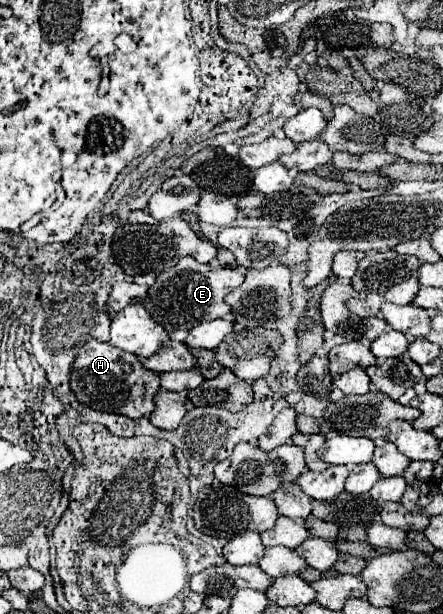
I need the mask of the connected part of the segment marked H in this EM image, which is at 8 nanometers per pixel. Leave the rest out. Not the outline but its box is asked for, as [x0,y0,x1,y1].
[71,340,159,418]

